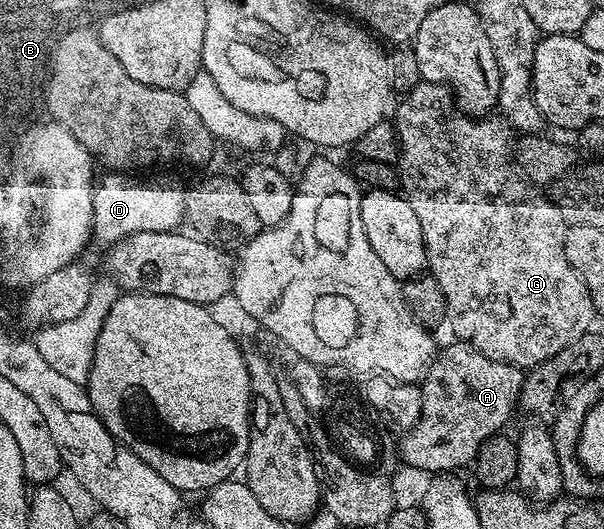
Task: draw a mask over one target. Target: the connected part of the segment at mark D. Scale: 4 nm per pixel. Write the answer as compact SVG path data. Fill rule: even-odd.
M107 174L103 181L94 185L93 194L94 222L92 224L94 243L110 246L138 232L174 232L185 220L185 196L175 188L162 188L159 184L138 184L126 180L123 174Z

